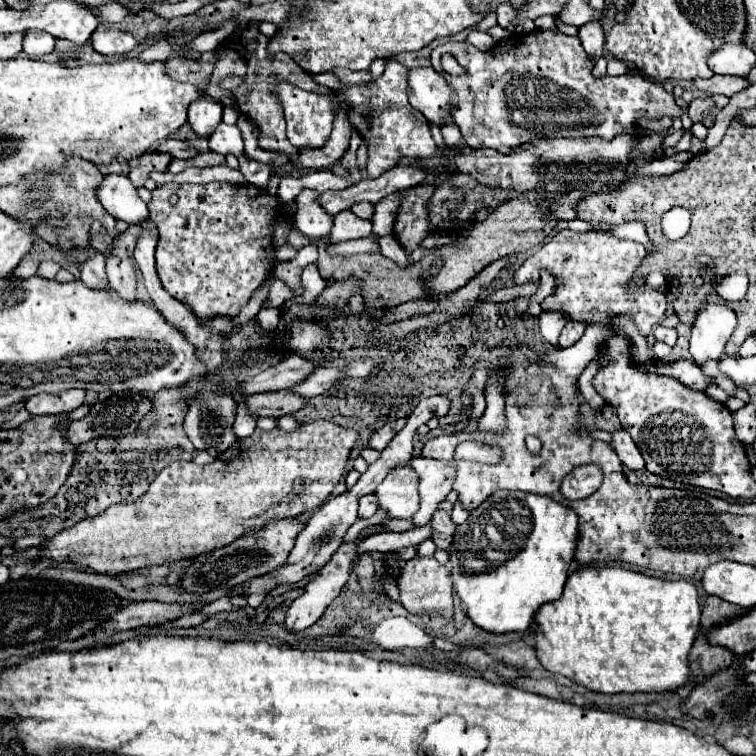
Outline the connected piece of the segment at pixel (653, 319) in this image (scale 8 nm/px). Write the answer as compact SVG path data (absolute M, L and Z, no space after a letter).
M564 230L530 256L514 272L514 280L516 284L538 282L542 268L552 270L556 276L556 290L542 302L544 310L560 310L570 320L586 324L610 324L616 316L628 316L638 324L644 336L650 336L652 326L658 324L666 312L666 296L654 292L646 284L638 290L628 290L628 284L644 258L646 248L634 240L606 236L604 232L576 234Z

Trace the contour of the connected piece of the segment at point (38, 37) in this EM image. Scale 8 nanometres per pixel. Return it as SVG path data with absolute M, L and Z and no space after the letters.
M28 30L24 34L24 54L30 54L30 56L44 56L44 54L50 54L54 50L54 38L50 34L44 34L44 32L36 32L36 30Z

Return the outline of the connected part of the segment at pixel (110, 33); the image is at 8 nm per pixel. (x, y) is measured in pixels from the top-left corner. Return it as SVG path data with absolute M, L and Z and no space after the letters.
M98 26L92 34L92 48L104 56L110 54L126 54L138 46L138 40L124 30Z

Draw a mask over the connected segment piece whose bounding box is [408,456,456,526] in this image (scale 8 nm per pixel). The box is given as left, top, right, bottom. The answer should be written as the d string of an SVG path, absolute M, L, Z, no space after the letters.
M414 456L408 466L420 476L420 510L412 520L416 526L424 526L438 510L438 504L450 494L456 478L456 466L440 460L428 460L424 456Z

